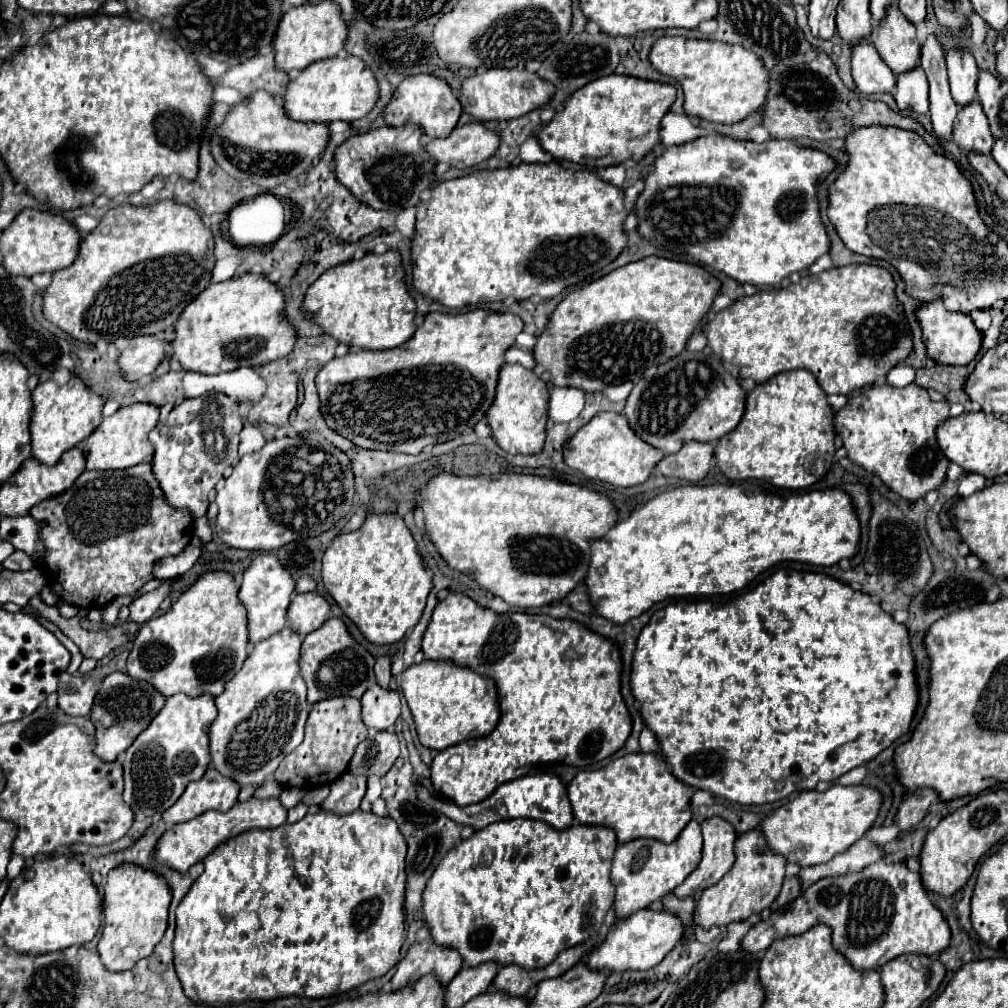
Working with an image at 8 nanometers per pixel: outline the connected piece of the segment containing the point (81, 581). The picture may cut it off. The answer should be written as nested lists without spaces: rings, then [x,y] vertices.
[[[139,463],[119,471],[85,471],[71,489],[37,503],[31,515],[43,523],[41,539],[47,545],[45,573],[49,575],[49,587],[79,609],[99,609],[119,595],[135,595],[153,579],[153,565],[163,557],[179,555],[191,543],[195,529],[189,509],[169,505],[151,471],[151,463]]]

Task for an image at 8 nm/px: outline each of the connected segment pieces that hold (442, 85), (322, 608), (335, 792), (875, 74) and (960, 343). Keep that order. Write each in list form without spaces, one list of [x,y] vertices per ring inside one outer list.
[[[423,73],[401,81],[397,91],[393,93],[391,103],[385,109],[385,121],[387,125],[393,125],[393,127],[415,123],[415,125],[421,125],[429,137],[447,137],[455,129],[461,117],[461,111],[463,111],[461,103],[453,93],[453,89],[449,87],[449,83],[441,77]]]
[[[297,593],[289,605],[287,619],[289,627],[295,629],[299,635],[309,635],[311,631],[319,629],[331,615],[329,601],[319,593]]]
[[[345,773],[331,785],[331,793],[321,803],[321,807],[325,811],[347,815],[359,809],[361,799],[365,797],[365,791],[367,791],[367,775]]]
[[[861,39],[851,47],[851,73],[857,89],[865,95],[891,93],[895,89],[895,75],[883,63],[871,41]]]
[[[933,301],[917,309],[917,319],[923,329],[923,343],[927,347],[927,355],[939,365],[969,365],[981,349],[983,333],[975,327],[971,315],[953,313],[943,307],[943,301]]]

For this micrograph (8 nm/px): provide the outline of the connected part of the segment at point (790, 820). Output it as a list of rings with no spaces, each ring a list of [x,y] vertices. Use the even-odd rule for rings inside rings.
[[[831,785],[825,791],[801,791],[793,801],[781,805],[761,823],[769,847],[799,867],[819,865],[845,853],[875,823],[883,795],[869,785]]]

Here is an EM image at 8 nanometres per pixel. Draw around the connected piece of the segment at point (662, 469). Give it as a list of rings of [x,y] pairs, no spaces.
[[[691,441],[683,445],[679,453],[663,457],[663,461],[659,461],[657,465],[657,471],[665,477],[677,477],[677,479],[687,479],[695,483],[709,473],[711,457],[713,457],[711,443]]]

